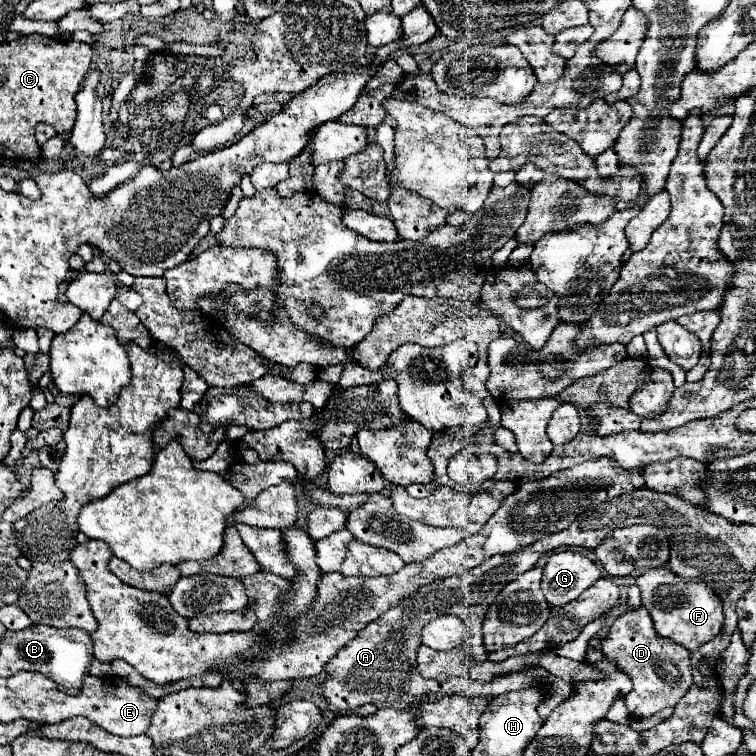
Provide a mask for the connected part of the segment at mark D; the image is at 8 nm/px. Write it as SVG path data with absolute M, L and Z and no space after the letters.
M644 607L626 611L612 623L606 639L602 641L602 651L608 655L608 659L618 661L618 667L624 667L634 681L634 689L624 699L632 719L650 717L664 707L676 707L692 687L690 651L686 651L686 647L678 647L678 643L672 639L662 639L654 631L652 619Z

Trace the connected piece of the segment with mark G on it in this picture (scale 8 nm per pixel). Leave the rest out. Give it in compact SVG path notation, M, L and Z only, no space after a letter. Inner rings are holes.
M560 551L554 553L542 575L542 593L548 605L566 605L580 597L590 585L600 579L600 569L584 553Z

